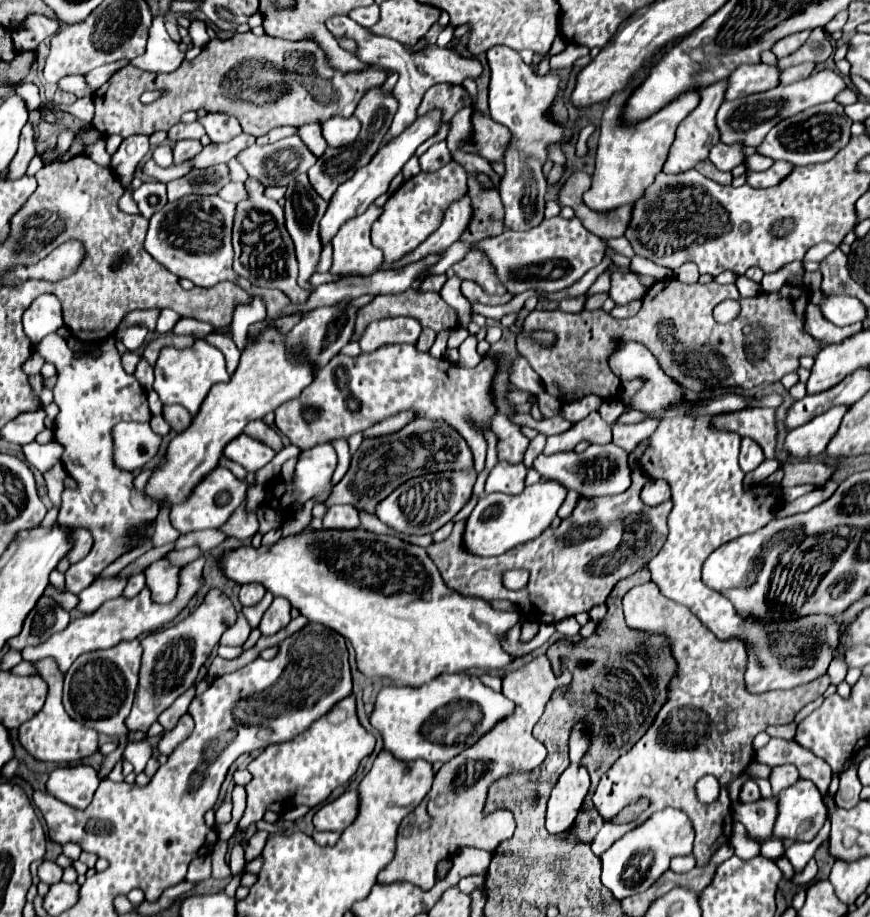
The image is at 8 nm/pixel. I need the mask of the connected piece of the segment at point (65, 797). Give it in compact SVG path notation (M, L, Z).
M76 764L76 766L58 766L50 774L46 788L48 794L58 798L60 802L82 810L92 802L98 784L100 784L98 772L92 766Z

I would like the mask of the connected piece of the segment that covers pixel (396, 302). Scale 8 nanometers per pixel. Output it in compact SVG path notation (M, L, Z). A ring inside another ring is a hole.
M406 290L406 294L378 294L368 306L358 310L358 318L356 318L356 328L352 334L350 342L358 342L358 338L362 336L362 330L366 330L366 326L378 318L394 318L394 316L410 316L410 318L418 318L418 322L422 322L422 328L432 328L434 332L440 330L454 330L458 326L458 316L454 312L454 308L450 308L438 292L416 292L416 290Z

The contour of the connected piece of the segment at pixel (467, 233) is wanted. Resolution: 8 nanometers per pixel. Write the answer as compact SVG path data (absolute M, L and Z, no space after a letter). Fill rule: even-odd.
M470 180L470 200L474 206L474 218L462 234L460 241L474 243L504 231L504 206L498 196L498 188L482 190L476 180Z

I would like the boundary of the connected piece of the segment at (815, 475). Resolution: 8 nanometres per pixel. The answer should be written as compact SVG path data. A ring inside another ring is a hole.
M784 462L782 468L784 472L784 480L782 486L784 488L792 488L792 486L800 486L800 484L812 484L812 486L824 486L830 476L836 472L834 466L824 466L820 462Z

